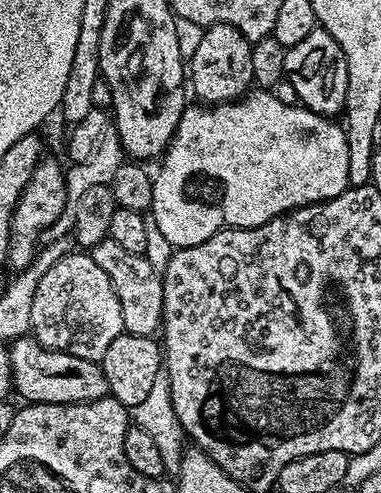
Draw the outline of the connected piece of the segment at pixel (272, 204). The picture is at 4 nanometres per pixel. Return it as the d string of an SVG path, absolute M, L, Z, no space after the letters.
M249 91L239 101L226 101L219 105L195 103L196 105L189 104L185 108L176 133L172 136L172 143L162 154L162 160L159 162L160 170L155 171L152 178L153 203L150 208L150 221L155 232L157 229L172 244L172 247L185 249L191 245L197 245L224 229L253 229L270 219L281 217L283 213L291 213L293 209L300 209L304 205L319 205L322 201L334 199L349 188L350 147L345 126L335 125L332 117L324 117L321 113L306 109L299 103L291 105L290 102L283 101L274 94L276 93L272 91Z

